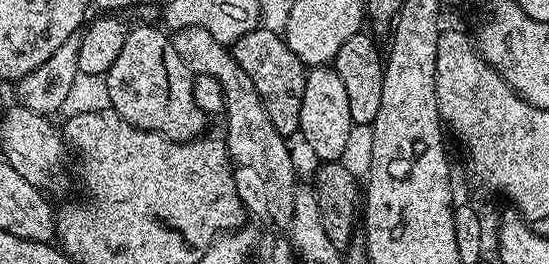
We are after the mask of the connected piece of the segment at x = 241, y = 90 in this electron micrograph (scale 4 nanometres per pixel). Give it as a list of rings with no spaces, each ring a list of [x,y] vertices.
[[[189,26],[176,29],[170,34],[171,46],[177,55],[190,67],[192,74],[212,77],[223,89],[222,116],[227,116],[228,154],[236,166],[244,165],[259,180],[263,188],[263,205],[267,208],[267,217],[277,228],[286,230],[293,219],[293,199],[297,188],[295,181],[295,161],[291,158],[288,138],[283,137],[269,119],[269,111],[253,87],[253,79],[241,71],[234,52],[224,42],[213,39],[205,27]]]

